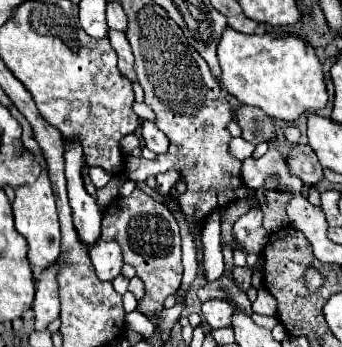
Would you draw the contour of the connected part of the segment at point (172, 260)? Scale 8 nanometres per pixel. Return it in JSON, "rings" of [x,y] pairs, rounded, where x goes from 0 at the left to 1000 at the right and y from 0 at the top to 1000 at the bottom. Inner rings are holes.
{"rings":[[[395,542],[383,565],[330,576],[301,617],[301,692],[336,692],[360,720],[360,755],[389,767],[401,795],[424,818],[424,853],[406,870],[406,893],[447,916],[453,899],[477,893],[477,865],[506,847],[529,824],[535,767],[529,767],[529,680],[523,651],[500,605],[424,559],[418,548]]]}

